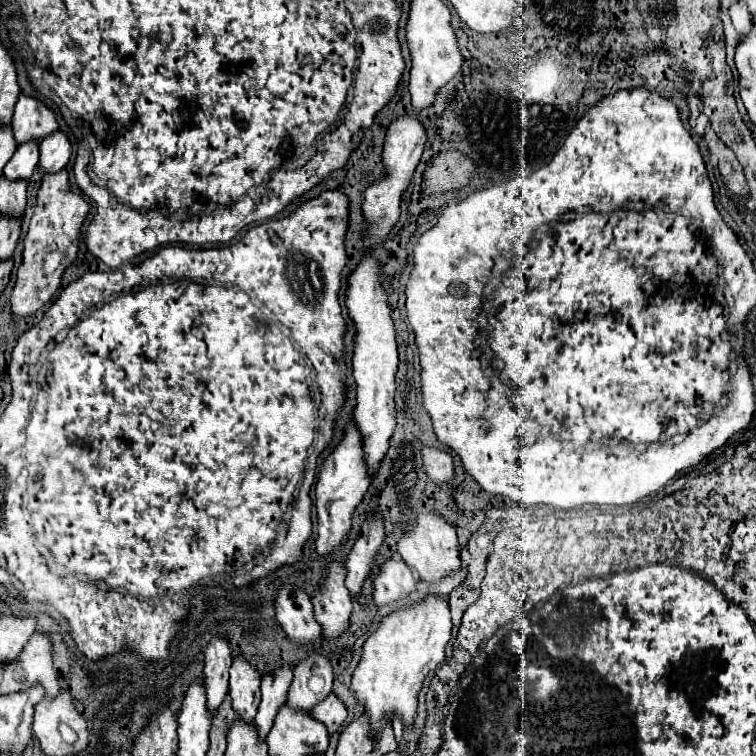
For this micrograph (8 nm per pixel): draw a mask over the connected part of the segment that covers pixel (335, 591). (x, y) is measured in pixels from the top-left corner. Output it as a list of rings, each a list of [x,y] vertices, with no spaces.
[[[331,562],[323,580],[323,586],[319,586],[317,596],[313,598],[313,606],[315,606],[315,618],[323,628],[323,636],[329,640],[339,638],[343,632],[347,632],[349,628],[349,618],[351,618],[351,594],[345,588],[345,568],[341,562]]]

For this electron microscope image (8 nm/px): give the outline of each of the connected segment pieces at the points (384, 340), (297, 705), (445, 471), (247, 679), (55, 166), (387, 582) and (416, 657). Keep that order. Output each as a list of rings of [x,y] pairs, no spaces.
[[[363,258],[363,262],[349,276],[347,288],[347,308],[355,322],[355,352],[353,352],[353,376],[357,382],[357,408],[355,422],[363,436],[363,458],[369,478],[377,476],[383,458],[389,452],[389,442],[397,426],[395,410],[395,374],[397,374],[397,344],[395,330],[391,322],[391,310],[387,306],[387,296],[379,282],[379,266],[373,258]]]
[[[311,654],[305,662],[295,666],[293,674],[295,678],[287,696],[289,708],[311,712],[321,698],[331,694],[333,668],[323,654]]]
[[[423,448],[423,464],[427,470],[427,476],[435,484],[449,484],[455,476],[453,470],[453,458],[451,454],[437,450],[437,448]]]
[[[235,658],[231,664],[229,696],[233,700],[233,712],[237,720],[253,724],[259,706],[259,684],[261,676],[257,670],[243,658]]]
[[[55,132],[49,138],[41,142],[41,158],[39,158],[39,170],[45,174],[57,174],[61,172],[71,158],[71,144],[69,138],[63,132]]]
[[[391,556],[373,582],[373,600],[377,606],[393,608],[399,600],[405,600],[415,592],[415,582],[417,580],[413,578],[413,572],[405,566],[405,562]]]
[[[429,596],[419,606],[397,610],[381,620],[381,626],[363,644],[363,656],[353,672],[351,694],[369,718],[373,734],[381,734],[393,720],[411,728],[417,716],[417,694],[429,672],[445,660],[445,646],[451,638],[451,614],[447,598]]]

